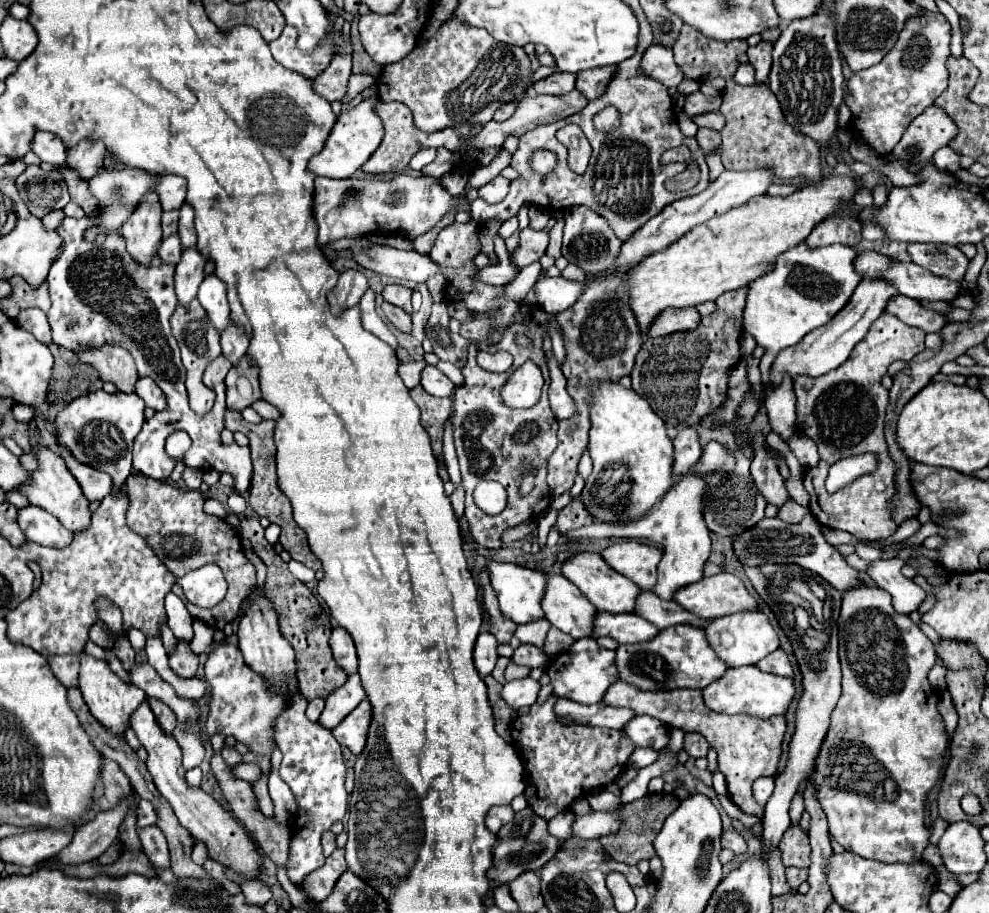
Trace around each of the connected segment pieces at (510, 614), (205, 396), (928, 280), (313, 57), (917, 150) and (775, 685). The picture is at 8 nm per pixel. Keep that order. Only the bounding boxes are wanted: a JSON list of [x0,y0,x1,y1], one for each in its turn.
[[487,561,545,625],[171,301,221,413],[855,251,959,301],[269,25,331,79],[893,105,957,163],[701,665,795,719]]

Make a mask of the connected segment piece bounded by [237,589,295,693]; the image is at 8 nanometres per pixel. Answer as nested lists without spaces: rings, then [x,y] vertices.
[[[261,589],[249,593],[247,609],[239,621],[237,637],[239,637],[239,649],[247,665],[251,665],[253,671],[261,673],[273,687],[279,687],[281,691],[289,693],[287,679],[289,675],[295,673],[295,653],[293,647],[279,633],[279,617],[275,617],[275,607],[271,605],[271,601],[267,601],[267,597],[263,597]]]

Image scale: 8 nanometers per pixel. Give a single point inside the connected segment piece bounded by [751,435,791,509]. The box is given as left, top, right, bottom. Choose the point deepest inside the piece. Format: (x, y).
(764, 471)

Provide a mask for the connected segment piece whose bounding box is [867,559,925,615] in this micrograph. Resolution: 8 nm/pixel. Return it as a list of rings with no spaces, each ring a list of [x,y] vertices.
[[[877,559],[869,563],[867,573],[877,583],[877,587],[893,595],[895,611],[909,615],[911,611],[917,611],[919,603],[925,599],[925,591],[911,579],[903,577],[903,565],[905,563],[901,559]]]

